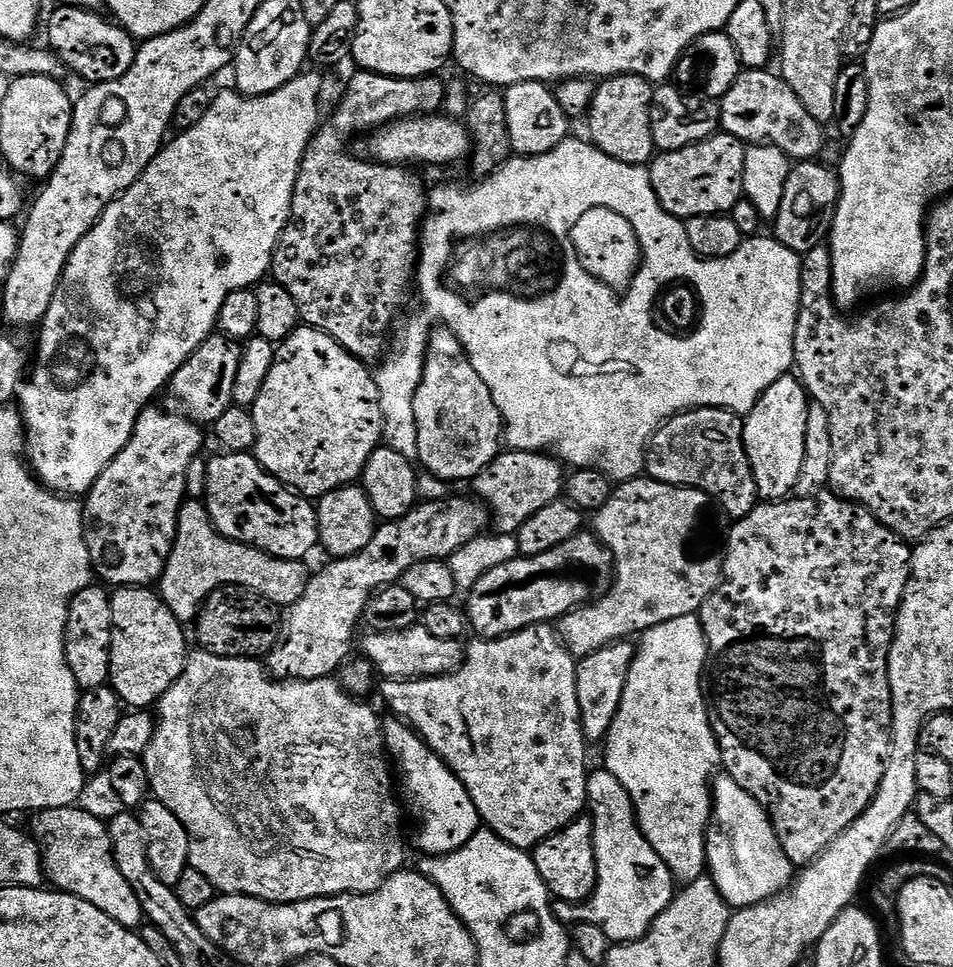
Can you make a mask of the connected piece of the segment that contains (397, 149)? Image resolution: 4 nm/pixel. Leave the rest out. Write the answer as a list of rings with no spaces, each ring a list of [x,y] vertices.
[[[444,114],[430,116],[409,116],[402,120],[393,120],[391,124],[385,124],[383,128],[375,129],[367,137],[364,144],[363,155],[369,161],[377,164],[398,164],[401,166],[420,166],[416,164],[456,164],[459,160],[467,161],[472,151],[472,138],[463,123],[456,120],[447,120]]]

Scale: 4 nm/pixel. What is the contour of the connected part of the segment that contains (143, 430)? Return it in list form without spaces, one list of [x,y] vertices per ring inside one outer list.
[[[149,406],[140,413],[130,442],[102,470],[94,486],[86,494],[84,509],[84,541],[90,550],[93,573],[108,586],[152,586],[164,574],[172,543],[176,541],[176,522],[180,506],[186,499],[186,474],[190,462],[201,455],[204,444],[201,425],[176,412],[163,412],[157,406]]]

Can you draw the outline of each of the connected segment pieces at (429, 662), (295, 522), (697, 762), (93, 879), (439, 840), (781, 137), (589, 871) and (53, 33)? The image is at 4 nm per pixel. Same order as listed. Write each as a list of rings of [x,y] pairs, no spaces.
[[[422,626],[401,632],[369,631],[364,641],[359,641],[363,659],[372,665],[384,680],[426,680],[430,676],[446,676],[456,671],[464,660],[465,649],[459,640],[434,638]]]
[[[246,452],[219,455],[207,461],[206,507],[212,525],[226,539],[248,544],[279,560],[308,558],[320,544],[320,527],[313,501],[265,472],[255,455]]]
[[[699,615],[683,616],[674,618],[670,622],[662,622],[658,626],[649,628],[647,632],[639,637],[640,644],[636,648],[636,657],[632,659],[632,665],[626,678],[626,686],[622,694],[622,702],[618,706],[618,714],[614,714],[614,722],[610,726],[606,739],[603,741],[604,764],[603,767],[628,791],[632,800],[632,808],[636,812],[636,822],[640,826],[640,832],[650,842],[654,854],[662,858],[662,862],[671,871],[673,877],[681,885],[689,884],[697,880],[699,876],[705,875],[706,861],[708,858],[708,819],[712,817],[712,790],[711,783],[721,767],[720,747],[716,741],[714,730],[708,721],[708,707],[704,705],[705,685],[702,681],[706,676],[706,665],[708,663],[708,643],[704,637],[704,627],[700,625]]]
[[[80,806],[70,808],[51,808],[45,812],[35,813],[36,820],[30,827],[31,835],[40,847],[40,861],[44,864],[44,874],[47,883],[53,889],[69,892],[71,896],[90,902],[90,906],[98,906],[102,914],[114,918],[123,928],[139,929],[145,923],[146,917],[130,882],[122,878],[118,866],[112,857],[112,843],[108,838],[105,821],[99,820],[92,812],[83,812]]]
[[[395,718],[389,719],[383,725],[384,729],[384,747],[387,755],[400,763],[400,768],[404,771],[404,780],[408,783],[408,792],[412,795],[412,800],[416,803],[416,808],[420,811],[420,848],[424,851],[425,857],[445,856],[470,842],[474,834],[481,831],[482,821],[470,794],[466,790],[464,783],[448,769],[442,757],[433,751],[432,747],[425,743],[423,739],[412,728],[409,728],[403,720]]]
[[[763,68],[741,71],[734,86],[730,86],[718,103],[721,129],[727,135],[744,141],[745,145],[777,148],[793,162],[815,161],[826,147],[825,129],[806,114],[806,106],[798,102],[798,94],[794,94],[783,76],[775,71]]]
[[[591,815],[579,816],[561,832],[556,832],[536,845],[531,857],[538,866],[538,874],[542,874],[542,882],[555,899],[572,904],[582,904],[591,900],[592,892],[596,889],[594,830]]]
[[[57,7],[58,10],[48,20],[47,47],[61,62],[65,69],[84,80],[89,85],[105,84],[122,78],[136,57],[137,41],[129,36],[119,24],[111,19],[103,20],[101,13],[86,8]]]

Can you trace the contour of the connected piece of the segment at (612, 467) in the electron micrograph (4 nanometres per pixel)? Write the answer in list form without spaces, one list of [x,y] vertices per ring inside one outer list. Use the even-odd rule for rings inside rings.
[[[584,138],[566,139],[554,146],[554,150],[541,156],[513,158],[494,175],[481,179],[477,184],[480,185],[469,192],[464,188],[436,188],[433,192],[431,189],[430,208],[437,212],[437,216],[434,218],[435,224],[423,225],[414,284],[415,287],[420,287],[425,310],[436,322],[449,328],[460,339],[460,345],[474,370],[478,370],[482,382],[490,386],[490,394],[504,419],[504,440],[509,449],[518,452],[544,452],[552,450],[548,448],[557,448],[561,456],[559,459],[565,465],[572,464],[573,469],[595,468],[597,472],[603,472],[616,482],[635,480],[644,472],[644,453],[648,441],[671,416],[675,416],[677,412],[689,412],[692,408],[729,408],[734,413],[747,414],[774,382],[793,371],[796,363],[794,334],[800,313],[801,253],[790,250],[775,238],[748,238],[737,252],[721,260],[706,260],[697,256],[686,238],[684,220],[670,215],[658,202],[651,171],[644,166],[616,161]],[[452,218],[462,227],[452,228]],[[438,228],[446,228],[446,232],[440,236]],[[452,232],[478,232],[476,252],[480,252],[480,262],[494,262],[476,264],[492,266],[476,270],[490,270],[492,274],[496,274],[496,296],[476,304],[475,308],[461,304],[460,300],[449,295],[442,286],[445,271],[454,270],[454,266],[458,266],[458,256],[454,256],[452,264],[446,268],[446,240]],[[519,292],[548,293],[527,300],[526,297],[519,296]]]

